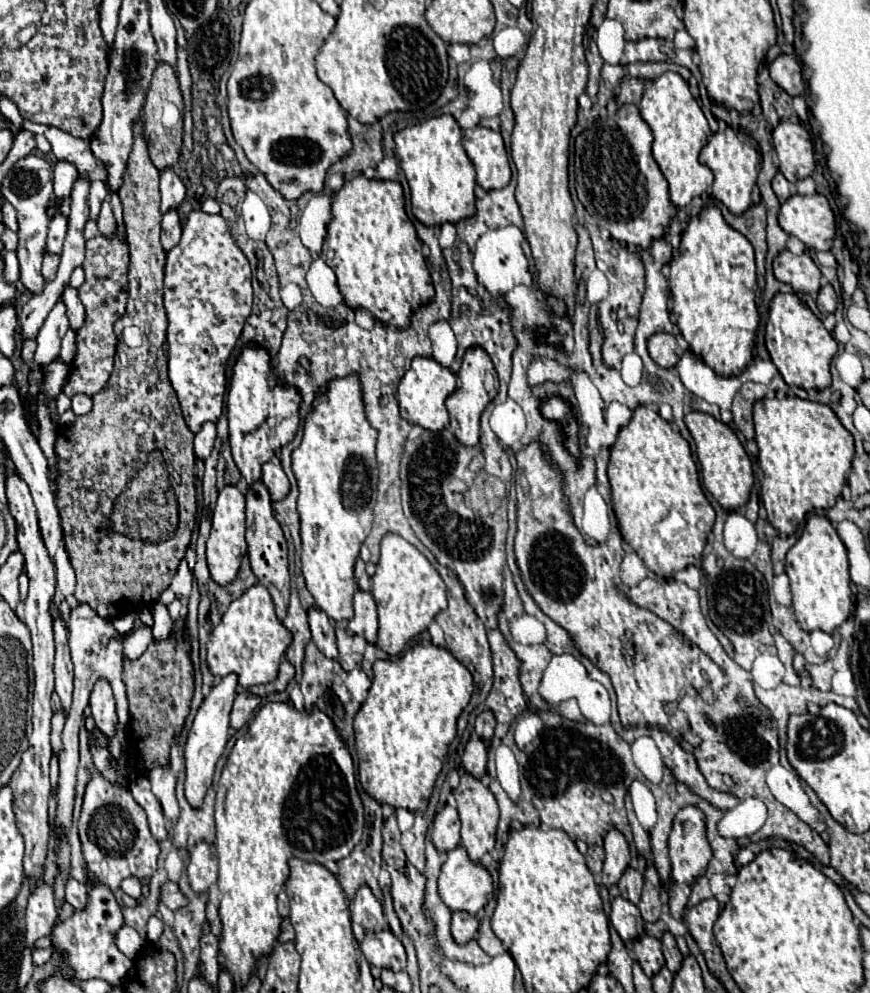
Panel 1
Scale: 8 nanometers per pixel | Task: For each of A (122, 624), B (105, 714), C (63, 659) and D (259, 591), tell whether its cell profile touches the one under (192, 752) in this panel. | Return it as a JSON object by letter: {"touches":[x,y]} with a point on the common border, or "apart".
{"A":"apart","B":"apart","C":"apart","D":{"touches":[235,676]}}

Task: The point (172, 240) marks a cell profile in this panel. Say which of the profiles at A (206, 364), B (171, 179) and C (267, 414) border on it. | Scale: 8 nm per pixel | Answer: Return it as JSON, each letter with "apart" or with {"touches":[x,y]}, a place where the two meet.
{"A":{"touches":[178,242]},"B":{"touches":[170,209]},"C":"apart"}

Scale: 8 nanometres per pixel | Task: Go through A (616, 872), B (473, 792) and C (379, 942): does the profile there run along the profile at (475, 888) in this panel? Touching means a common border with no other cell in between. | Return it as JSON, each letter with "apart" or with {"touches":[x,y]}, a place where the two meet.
{"A":"apart","B":{"touches":[468,856]},"C":"apart"}

